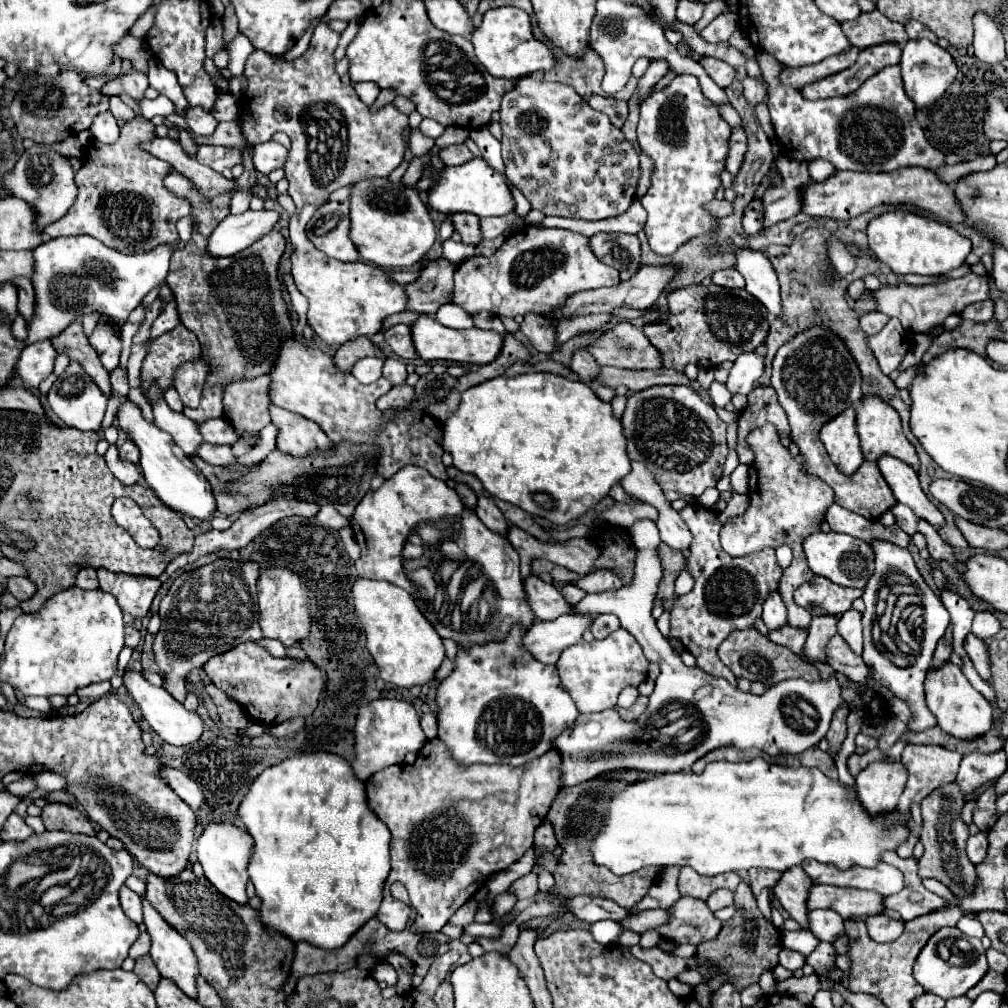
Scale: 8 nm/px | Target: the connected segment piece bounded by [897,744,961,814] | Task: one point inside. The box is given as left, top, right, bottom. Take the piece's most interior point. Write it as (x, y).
(929, 767)

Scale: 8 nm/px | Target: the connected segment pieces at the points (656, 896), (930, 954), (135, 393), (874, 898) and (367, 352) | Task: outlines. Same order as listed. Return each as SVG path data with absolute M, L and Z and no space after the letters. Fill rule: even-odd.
M675 866L663 868L659 880L649 888L645 898L637 906L633 906L633 910L629 910L629 912L637 914L637 912L649 910L649 908L671 908L681 896L677 890L677 876L679 876L679 868L675 868Z
M941 928L939 932L935 932L935 934L929 938L927 946L921 950L921 954L919 954L919 958L917 958L915 966L913 966L913 976L915 976L915 980L917 980L927 992L933 992L933 994L941 996L943 1000L957 998L957 996L967 994L967 992L987 974L989 964L987 964L985 952L987 952L987 950L983 948L983 944L981 944L979 938L967 938L959 928ZM945 938L965 938L965 940L971 944L971 948L973 948L971 954L961 954L961 956L959 956L961 960L957 962L957 966L955 966L955 964L949 964L949 962L945 962L945 960L941 960L939 954L937 954L937 946L939 946L939 942L945 940Z
M131 388L129 390L128 397L133 402L137 403L140 406L145 419L149 422L153 422L154 417L153 417L151 406L149 405L149 403L147 403L144 395L142 395L141 389L140 388Z
M813 886L809 892L809 910L829 908L841 914L845 920L855 916L875 916L885 912L885 896L869 890L857 888L837 888L837 886Z
M359 338L349 344L343 344L335 354L335 362L337 362L337 368L351 370L353 364L365 356L383 356L383 350L375 348L369 338Z

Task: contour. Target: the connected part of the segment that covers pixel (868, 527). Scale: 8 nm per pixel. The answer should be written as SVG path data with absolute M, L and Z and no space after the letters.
M839 504L829 506L827 524L831 526L833 532L849 534L853 538L865 540L867 544L871 544L873 540L885 540L897 544L899 548L907 548L911 542L911 536L905 534L897 524L883 526L879 520L867 520L863 516L857 516L855 512L841 508Z

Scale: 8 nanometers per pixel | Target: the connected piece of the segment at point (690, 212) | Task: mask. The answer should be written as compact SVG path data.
M675 76L665 90L653 92L641 104L637 140L641 150L655 160L651 188L641 198L641 204L649 214L645 234L657 254L671 256L687 240L715 232L717 218L703 206L715 198L721 186L719 176L725 170L729 136L731 126L723 120L717 106L703 96L695 76Z

